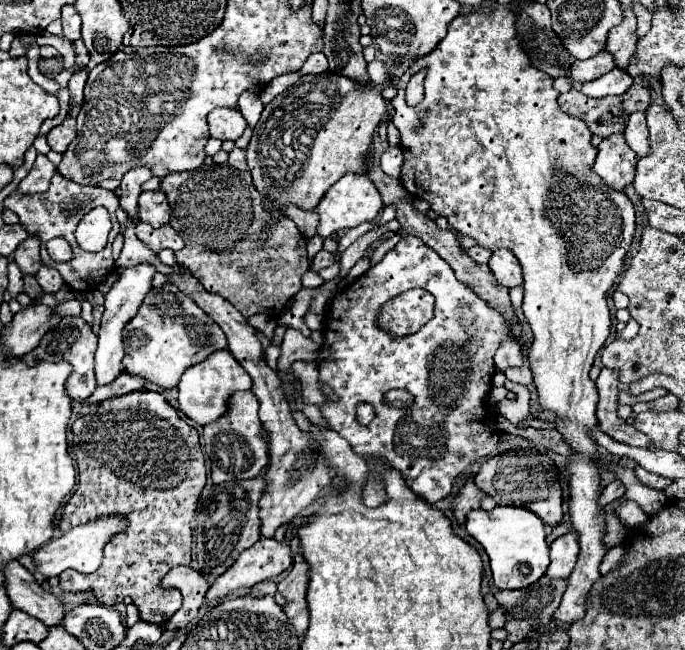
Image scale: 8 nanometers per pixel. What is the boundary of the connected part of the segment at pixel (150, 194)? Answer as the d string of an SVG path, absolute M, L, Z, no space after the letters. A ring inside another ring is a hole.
M142 191L138 199L138 217L142 221L152 223L154 227L160 227L168 223L170 219L170 207L166 201L166 195L158 191Z

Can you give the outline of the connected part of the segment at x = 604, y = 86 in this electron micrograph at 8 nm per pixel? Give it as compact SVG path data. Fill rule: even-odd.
M612 69L606 75L602 75L600 79L584 83L580 91L588 97L600 99L600 97L608 97L608 95L622 95L630 85L632 85L632 77L626 71Z

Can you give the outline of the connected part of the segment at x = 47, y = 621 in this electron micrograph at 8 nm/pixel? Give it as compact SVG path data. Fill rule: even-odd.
M16 559L6 563L4 579L6 595L16 609L40 619L46 627L62 623L64 619L62 603L52 593L44 591L34 579L34 575Z

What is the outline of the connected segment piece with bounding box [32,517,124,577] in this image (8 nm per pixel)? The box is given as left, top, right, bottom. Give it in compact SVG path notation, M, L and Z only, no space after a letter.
M108 517L108 519L94 521L94 523L72 527L62 537L52 539L46 545L42 545L40 551L36 549L32 553L32 563L34 563L36 571L40 571L40 575L44 575L44 577L60 575L66 569L76 569L80 573L92 573L98 569L98 565L102 561L102 549L108 543L108 537L112 537L112 533L118 533L120 529L124 529L124 521L120 517Z

